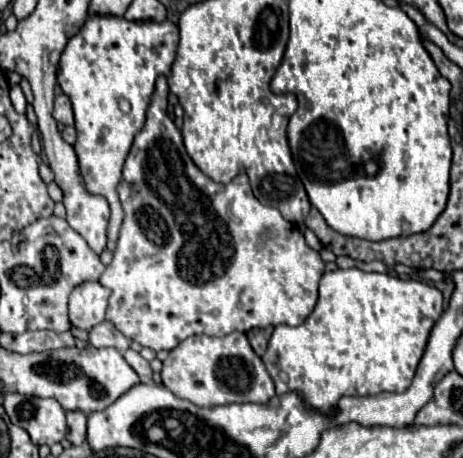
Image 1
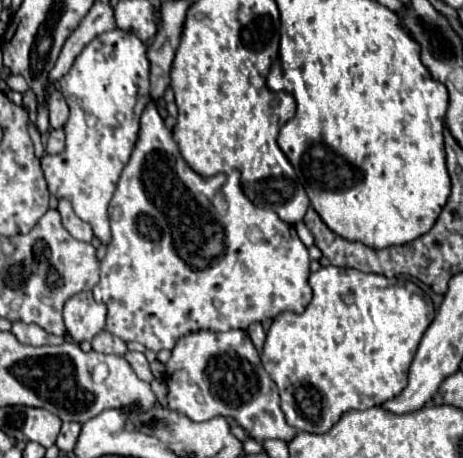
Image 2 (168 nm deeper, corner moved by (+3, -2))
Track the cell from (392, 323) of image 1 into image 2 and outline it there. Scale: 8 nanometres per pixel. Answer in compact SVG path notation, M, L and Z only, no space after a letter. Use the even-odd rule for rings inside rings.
M334 265L330 267L322 267L320 271L312 273L310 275L310 287L314 291L314 297L310 301L310 305L306 307L304 313L296 315L296 313L280 313L272 327L268 329L268 335L266 335L266 343L264 343L264 349L262 349L262 365L264 369L268 371L268 375L272 377L272 381L276 383L278 387L278 393L280 393L280 399L282 399L282 411L286 415L286 421L288 425L300 429L300 431L308 431L308 433L326 433L330 431L330 427L346 413L346 411L352 411L352 409L370 409L370 407L376 407L392 397L396 397L408 383L408 367L412 363L412 357L418 349L418 343L424 335L424 331L428 329L428 325L432 323L432 303L414 287L410 287L408 283L404 281L398 281L398 279L388 279L384 275L376 275L376 273L362 273L362 271L356 271L356 269L338 269Z

